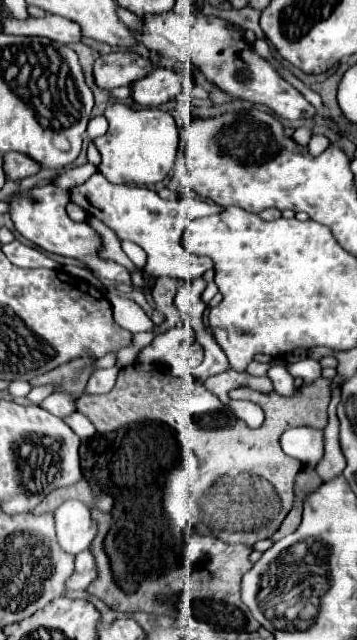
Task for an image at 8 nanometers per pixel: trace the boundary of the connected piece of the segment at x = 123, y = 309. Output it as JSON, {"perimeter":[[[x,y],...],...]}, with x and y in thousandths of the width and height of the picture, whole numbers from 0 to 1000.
{"perimeter":[[[300,456],[300,469],[311,472],[322,503],[339,513],[367,516],[367,519],[401,519],[401,516],[429,516],[434,513],[434,506],[412,497],[401,481],[389,475],[378,475],[373,469],[328,463],[322,456]]]}

